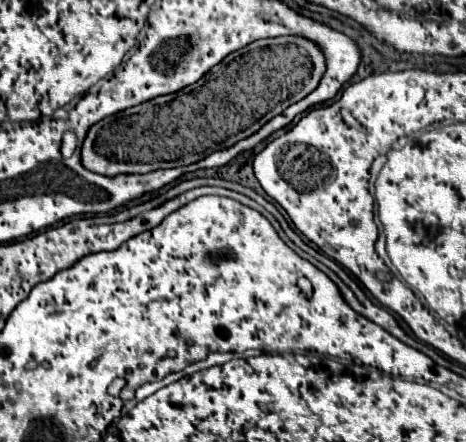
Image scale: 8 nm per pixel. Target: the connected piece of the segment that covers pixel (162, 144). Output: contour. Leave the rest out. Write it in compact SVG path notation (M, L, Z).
M278 36L262 38L246 48L240 48L216 64L208 74L204 74L196 84L186 86L184 90L168 96L158 96L144 104L122 110L114 116L108 116L96 122L82 144L80 156L82 166L90 172L102 176L118 174L148 174L160 168L178 168L190 166L216 150L230 148L238 140L252 136L262 124L266 124L276 114L284 112L290 104L308 96L322 80L326 72L326 56L316 42L306 36Z

